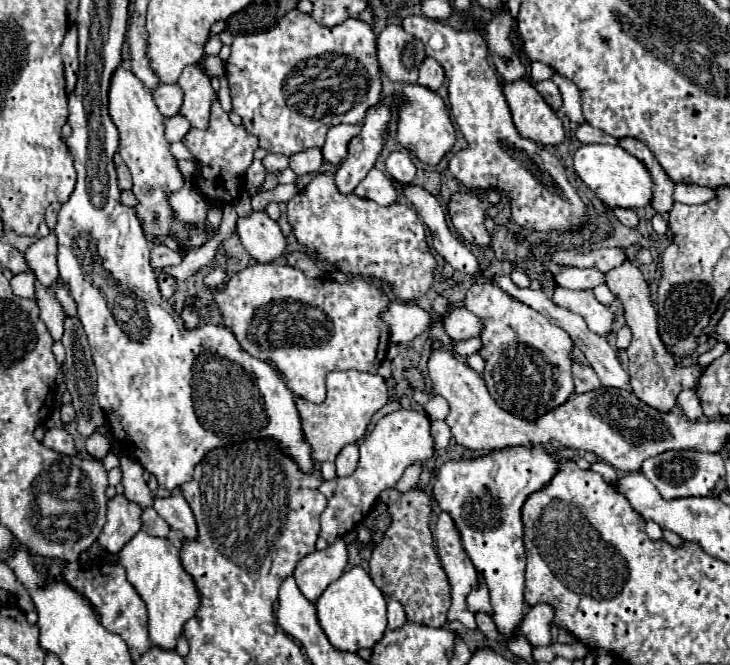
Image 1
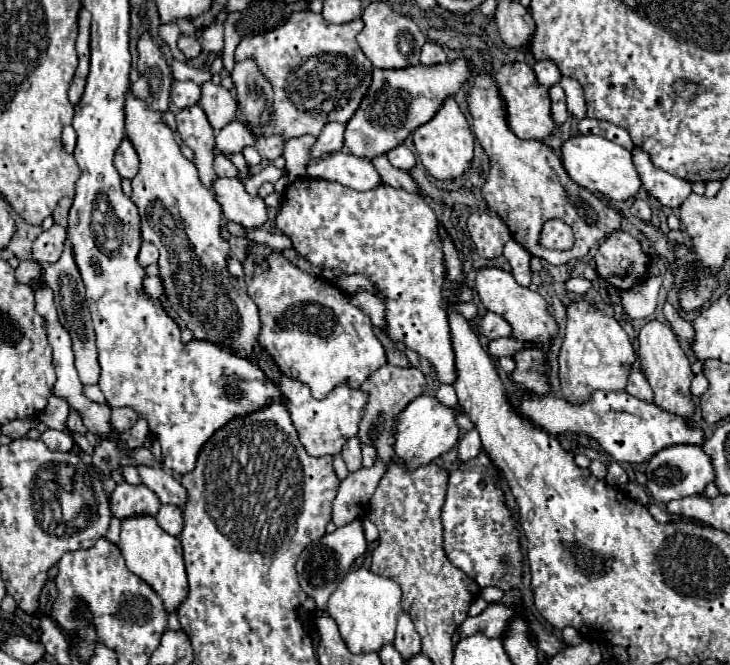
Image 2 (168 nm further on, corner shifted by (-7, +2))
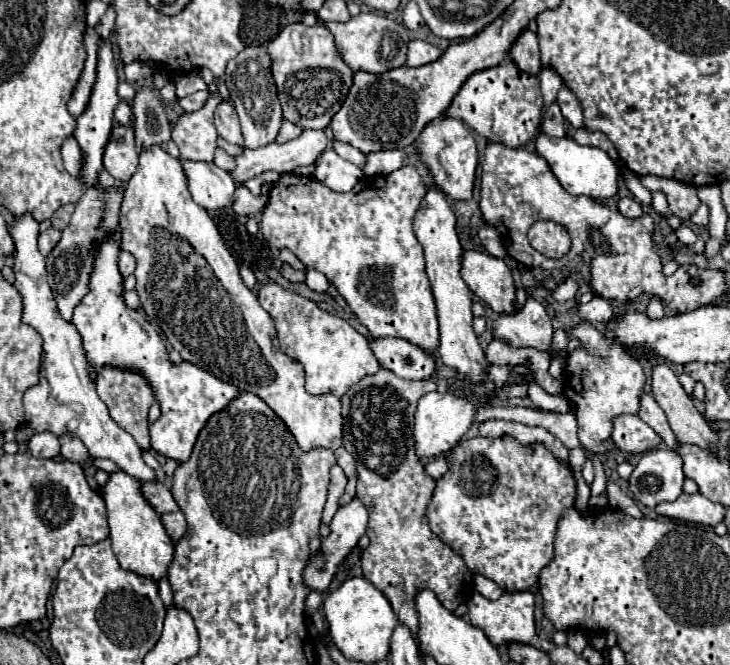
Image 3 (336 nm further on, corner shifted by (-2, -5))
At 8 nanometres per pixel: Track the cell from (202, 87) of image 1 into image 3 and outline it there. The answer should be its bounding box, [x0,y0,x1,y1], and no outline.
[214,100,242,144]

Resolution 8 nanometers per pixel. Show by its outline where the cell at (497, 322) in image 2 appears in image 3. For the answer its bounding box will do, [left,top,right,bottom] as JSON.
[492,296,554,352]

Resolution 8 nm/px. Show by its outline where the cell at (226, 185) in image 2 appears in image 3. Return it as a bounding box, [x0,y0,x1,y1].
[182,160,236,212]

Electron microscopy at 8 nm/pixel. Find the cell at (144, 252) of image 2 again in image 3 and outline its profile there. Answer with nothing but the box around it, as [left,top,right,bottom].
[118,252,136,278]

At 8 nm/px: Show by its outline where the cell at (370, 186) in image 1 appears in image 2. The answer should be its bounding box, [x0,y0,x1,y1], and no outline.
[307,151,381,191]

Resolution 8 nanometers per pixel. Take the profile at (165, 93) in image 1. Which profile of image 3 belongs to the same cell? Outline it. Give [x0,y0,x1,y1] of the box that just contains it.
[178,90,210,112]

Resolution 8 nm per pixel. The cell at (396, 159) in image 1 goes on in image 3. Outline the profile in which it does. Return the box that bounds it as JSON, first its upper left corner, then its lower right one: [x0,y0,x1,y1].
[364,150,406,176]

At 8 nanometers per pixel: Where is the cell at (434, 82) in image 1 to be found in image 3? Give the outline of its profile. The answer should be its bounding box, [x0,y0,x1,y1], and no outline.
[406,40,440,66]

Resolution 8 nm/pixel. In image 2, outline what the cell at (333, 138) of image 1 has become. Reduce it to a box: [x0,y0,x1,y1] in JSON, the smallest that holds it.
[309,123,345,159]

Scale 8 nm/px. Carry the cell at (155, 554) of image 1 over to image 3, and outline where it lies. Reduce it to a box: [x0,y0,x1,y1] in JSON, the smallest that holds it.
[102,470,174,582]

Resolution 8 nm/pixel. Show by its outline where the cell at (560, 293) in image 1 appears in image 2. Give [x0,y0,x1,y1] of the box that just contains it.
[559,301,635,405]

